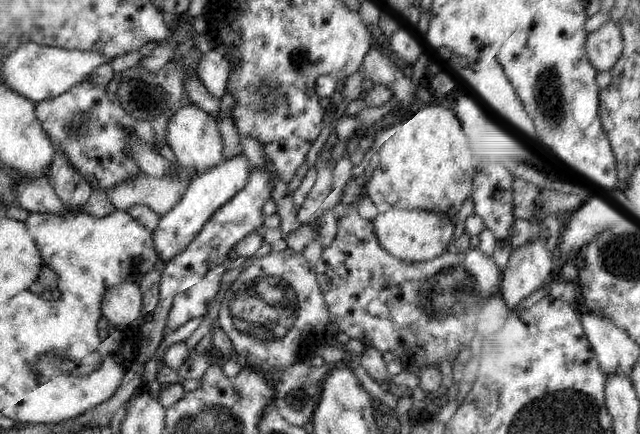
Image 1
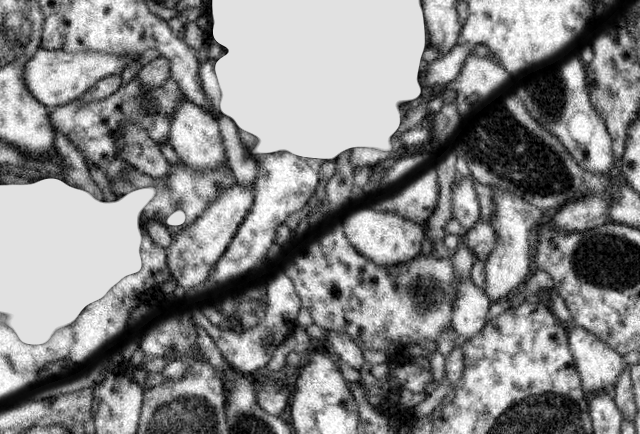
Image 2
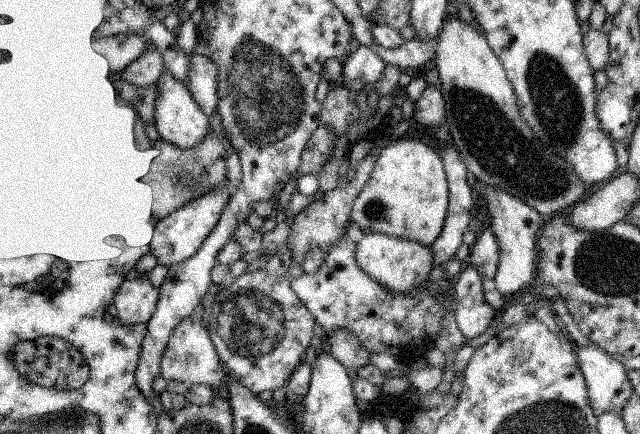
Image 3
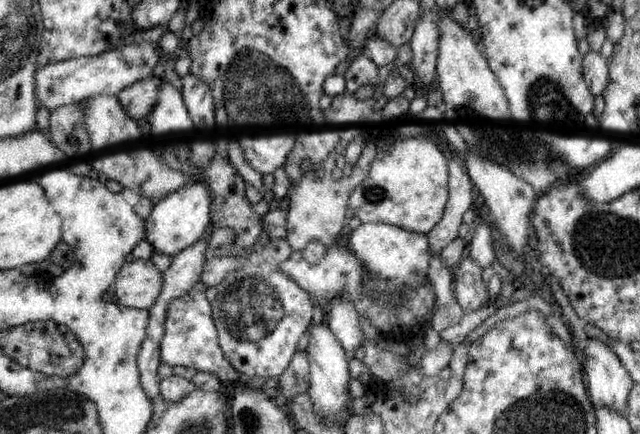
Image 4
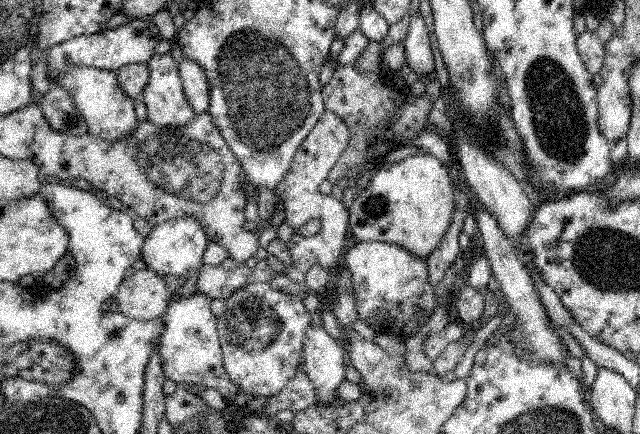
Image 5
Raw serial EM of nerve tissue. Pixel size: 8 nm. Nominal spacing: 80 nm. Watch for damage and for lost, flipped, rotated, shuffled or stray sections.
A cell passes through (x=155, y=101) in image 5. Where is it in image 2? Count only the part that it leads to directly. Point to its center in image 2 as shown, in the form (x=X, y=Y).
(x=194, y=134)

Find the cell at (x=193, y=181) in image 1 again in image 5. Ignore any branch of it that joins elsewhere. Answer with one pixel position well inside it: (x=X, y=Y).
(x=177, y=246)

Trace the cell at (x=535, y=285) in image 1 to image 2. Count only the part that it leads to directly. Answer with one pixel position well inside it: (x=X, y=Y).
(x=507, y=266)

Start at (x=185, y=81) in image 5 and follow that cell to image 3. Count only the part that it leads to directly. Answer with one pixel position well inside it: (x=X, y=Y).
(x=203, y=83)

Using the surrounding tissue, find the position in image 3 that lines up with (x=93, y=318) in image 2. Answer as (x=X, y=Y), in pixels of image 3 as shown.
(x=80, y=298)

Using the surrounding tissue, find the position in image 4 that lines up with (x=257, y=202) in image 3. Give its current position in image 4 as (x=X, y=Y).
(x=255, y=179)

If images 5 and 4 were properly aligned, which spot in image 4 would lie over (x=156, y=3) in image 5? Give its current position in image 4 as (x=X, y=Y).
(x=157, y=19)

